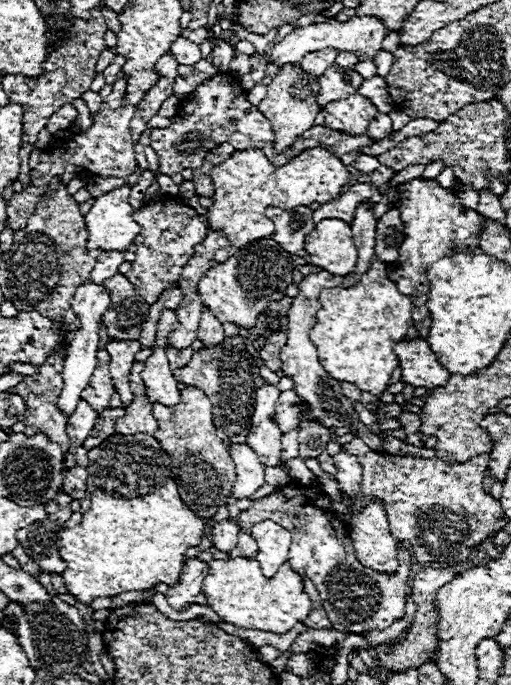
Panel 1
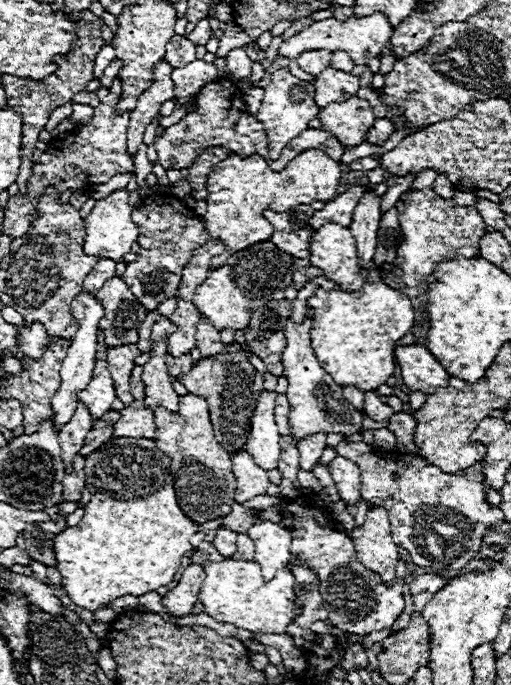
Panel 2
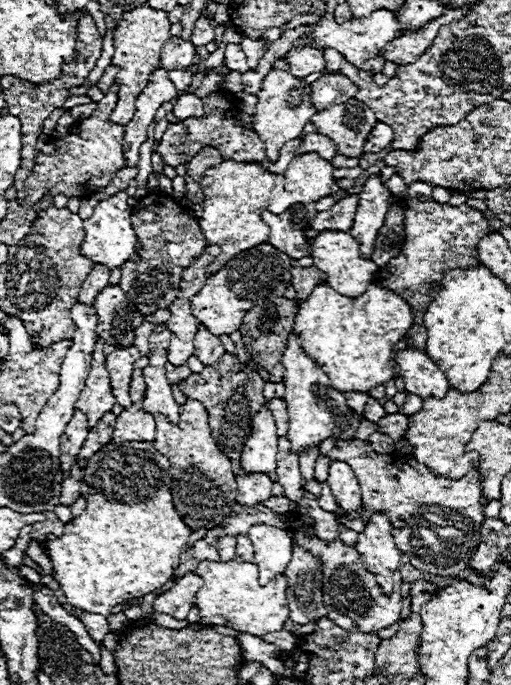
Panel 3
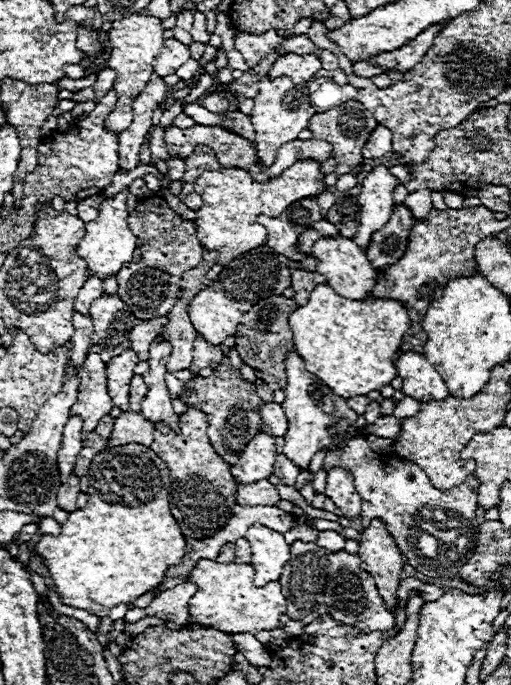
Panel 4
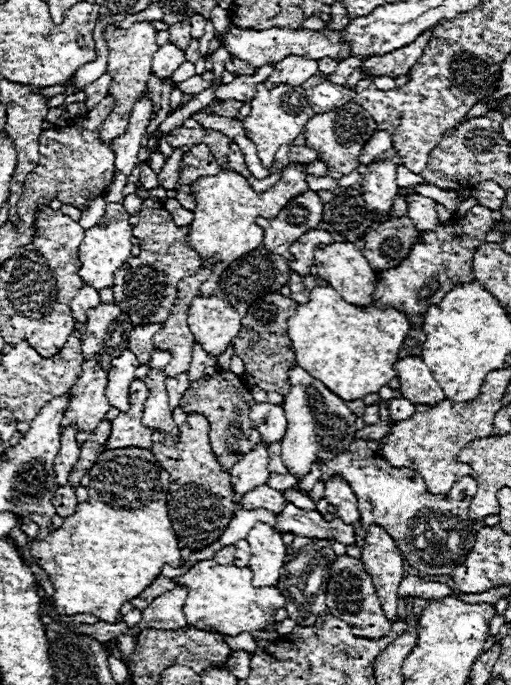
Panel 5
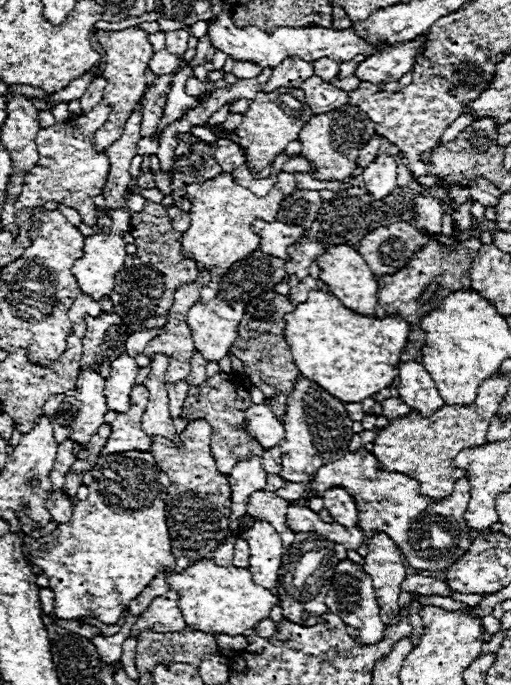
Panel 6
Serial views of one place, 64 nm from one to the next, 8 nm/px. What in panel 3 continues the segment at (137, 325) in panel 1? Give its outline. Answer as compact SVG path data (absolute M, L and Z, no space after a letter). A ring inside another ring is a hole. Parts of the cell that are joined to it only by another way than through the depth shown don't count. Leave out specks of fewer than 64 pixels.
M106 286L94 300L98 316L96 336L104 340L104 356L128 348L134 342L134 330L142 324L142 314L126 300L120 286Z

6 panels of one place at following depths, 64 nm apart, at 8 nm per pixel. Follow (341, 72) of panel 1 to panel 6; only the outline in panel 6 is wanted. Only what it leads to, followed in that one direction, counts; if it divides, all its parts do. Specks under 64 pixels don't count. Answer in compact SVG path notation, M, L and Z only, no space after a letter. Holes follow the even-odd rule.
M310 76L310 80L302 82L300 86L306 94L306 104L312 108L314 114L324 114L336 110L348 102L348 92L338 90L332 84L318 80L318 76Z

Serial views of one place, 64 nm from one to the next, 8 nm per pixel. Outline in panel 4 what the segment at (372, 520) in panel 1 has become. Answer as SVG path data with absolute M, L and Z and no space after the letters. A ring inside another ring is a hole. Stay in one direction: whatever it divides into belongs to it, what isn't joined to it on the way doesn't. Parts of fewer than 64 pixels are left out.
M382 520L370 522L370 526L360 536L360 552L358 556L366 564L366 572L370 572L376 580L378 592L386 602L386 608L398 606L398 584L402 572L402 552L398 550L394 538L382 524Z

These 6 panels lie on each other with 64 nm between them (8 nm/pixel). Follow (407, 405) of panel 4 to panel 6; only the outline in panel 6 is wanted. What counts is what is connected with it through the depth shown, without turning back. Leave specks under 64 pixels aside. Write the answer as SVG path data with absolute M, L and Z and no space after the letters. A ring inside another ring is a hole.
M388 398L382 402L382 416L386 416L388 420L398 418L398 416L406 416L408 412L410 412L410 408L400 398Z

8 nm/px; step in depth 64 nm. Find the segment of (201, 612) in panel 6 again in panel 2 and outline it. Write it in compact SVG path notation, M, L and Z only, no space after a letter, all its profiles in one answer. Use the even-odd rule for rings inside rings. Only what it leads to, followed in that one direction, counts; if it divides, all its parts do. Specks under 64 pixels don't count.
M224 560L224 562L204 562L206 580L198 592L198 600L204 606L204 614L218 622L232 624L242 630L260 634L282 634L286 626L294 622L294 578L288 568L282 568L270 582L264 582L260 574L260 564L244 560Z

